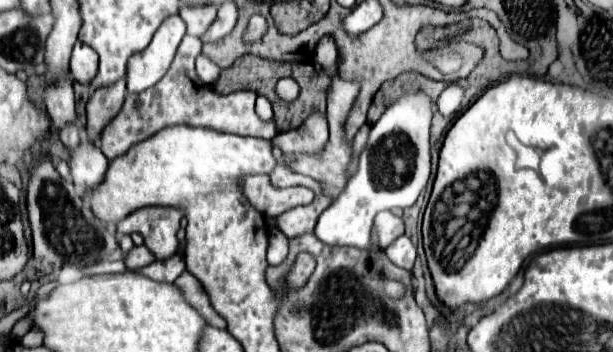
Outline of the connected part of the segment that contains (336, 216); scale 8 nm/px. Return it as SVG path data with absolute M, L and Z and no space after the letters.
M409 90L403 92L385 112L383 116L371 126L367 146L359 154L357 172L349 178L347 188L343 194L327 208L317 220L315 236L329 244L329 246L357 246L361 250L369 250L373 244L367 242L367 236L371 232L371 224L377 212L381 210L393 210L393 208L409 208L415 204L417 196L421 194L421 188L425 188L431 172L431 146L429 146L429 128L431 128L431 98L423 90Z

